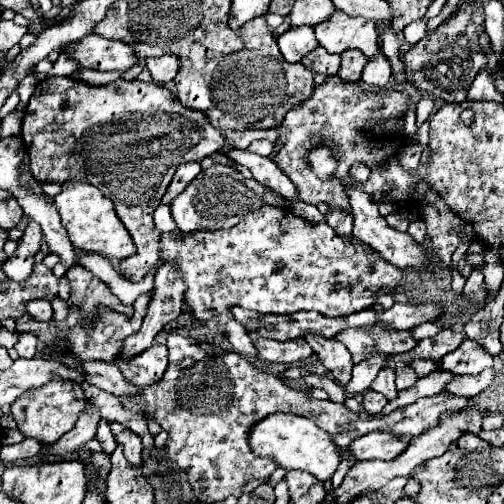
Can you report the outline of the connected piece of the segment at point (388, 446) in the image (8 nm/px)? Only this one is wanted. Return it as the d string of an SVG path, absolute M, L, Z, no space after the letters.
M369 432L351 442L357 460L395 460L407 444L389 432Z

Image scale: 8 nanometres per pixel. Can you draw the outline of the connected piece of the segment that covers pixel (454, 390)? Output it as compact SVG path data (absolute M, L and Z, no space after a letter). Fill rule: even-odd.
M487 368L477 376L455 376L455 380L451 380L445 386L445 392L449 396L477 396L493 382L493 378L495 378L493 368Z

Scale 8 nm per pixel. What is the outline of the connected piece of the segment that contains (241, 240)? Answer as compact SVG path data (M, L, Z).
M265 206L259 208L257 212L251 212L249 216L245 216L245 220L241 220L237 226L229 228L229 230L221 230L221 232L193 232L193 236L185 236L183 238L175 238L175 234L161 234L161 258L165 262L175 262L183 280L185 280L185 302L191 308L191 314L197 320L211 320L223 312L229 312L233 306L241 306L241 308L249 308L255 310L259 314L293 314L299 310L315 310L327 318L337 318L337 316L349 316L353 312L361 312L361 310L369 310L375 304L377 294L383 290L385 294L393 294L393 290L399 286L399 280L403 276L403 270L389 264L385 258L381 258L379 252L375 252L373 248L369 248L365 242L357 240L357 238L343 238L337 236L337 232L327 226L325 222L321 224L311 224L299 216L295 216L293 212L287 212L283 208L275 208L275 206Z

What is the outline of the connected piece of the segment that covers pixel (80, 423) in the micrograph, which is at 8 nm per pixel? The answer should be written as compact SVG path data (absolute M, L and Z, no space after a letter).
M87 400L83 412L79 414L75 426L71 428L69 434L65 434L61 440L57 440L55 444L51 444L47 448L45 454L67 454L67 452L73 452L77 450L81 444L89 442L91 438L95 438L97 434L97 426L99 426L99 410Z

